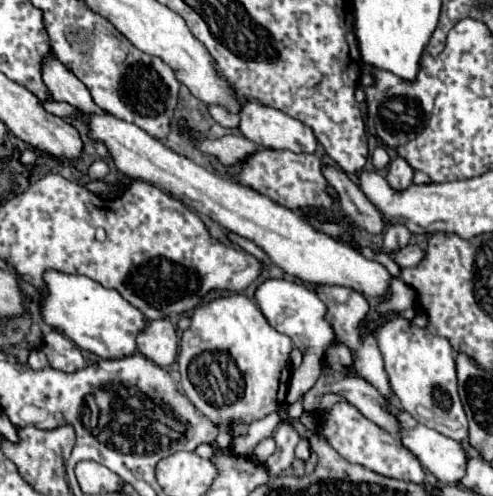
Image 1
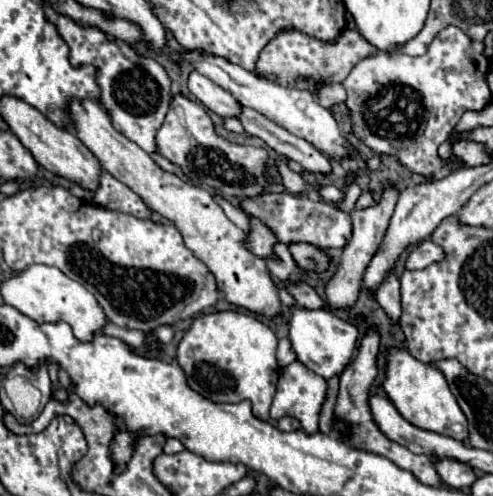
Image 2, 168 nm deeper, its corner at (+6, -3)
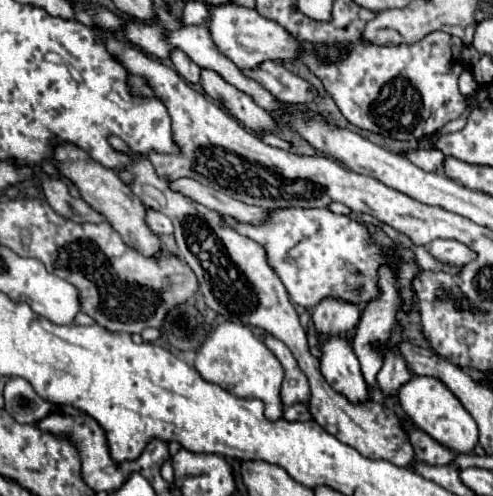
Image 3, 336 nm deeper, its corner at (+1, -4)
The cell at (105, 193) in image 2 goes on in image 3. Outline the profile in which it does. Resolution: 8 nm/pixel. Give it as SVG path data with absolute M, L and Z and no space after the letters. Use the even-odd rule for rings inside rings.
M147 209L147 221L149 221L149 227L159 233L159 235L171 235L173 233L173 223L167 215L159 213L159 211L151 211Z

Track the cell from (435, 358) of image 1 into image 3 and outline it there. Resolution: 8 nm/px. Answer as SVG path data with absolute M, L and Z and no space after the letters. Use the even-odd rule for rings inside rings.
M413 377L409 383L405 383L399 391L399 403L407 417L415 423L417 429L433 437L439 445L469 455L473 453L473 447L477 445L477 423L467 413L467 409L459 403L459 399L439 381L433 377Z

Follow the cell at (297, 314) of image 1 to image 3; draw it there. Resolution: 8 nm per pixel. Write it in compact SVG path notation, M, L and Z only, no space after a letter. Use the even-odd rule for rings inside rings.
M327 337L321 345L321 373L325 381L347 401L367 403L371 399L369 385L363 379L359 361L343 337Z

